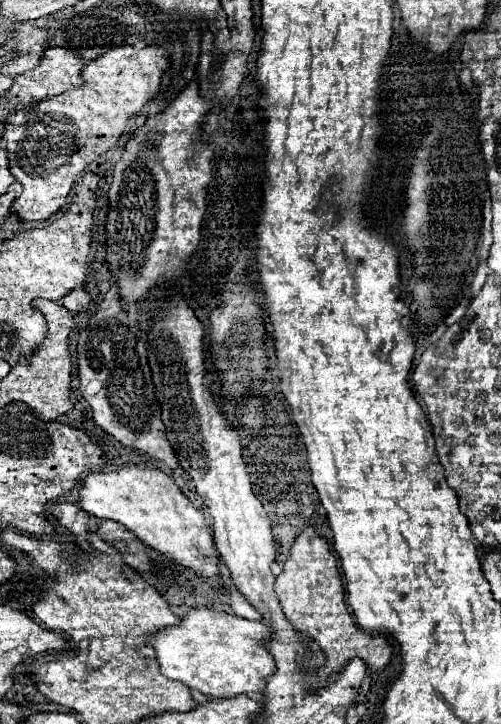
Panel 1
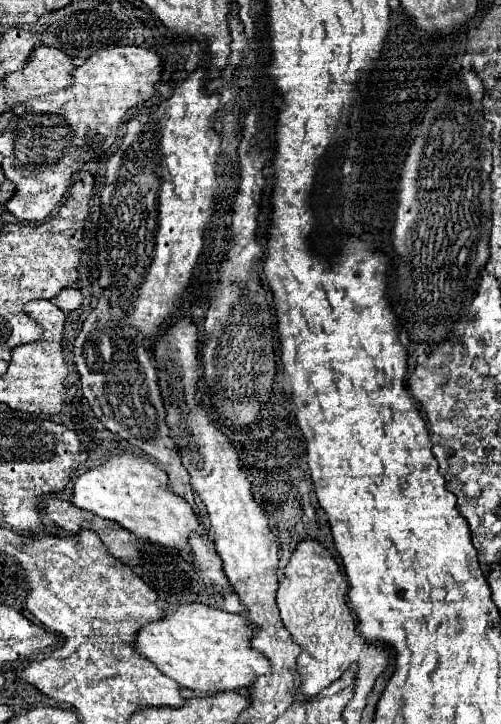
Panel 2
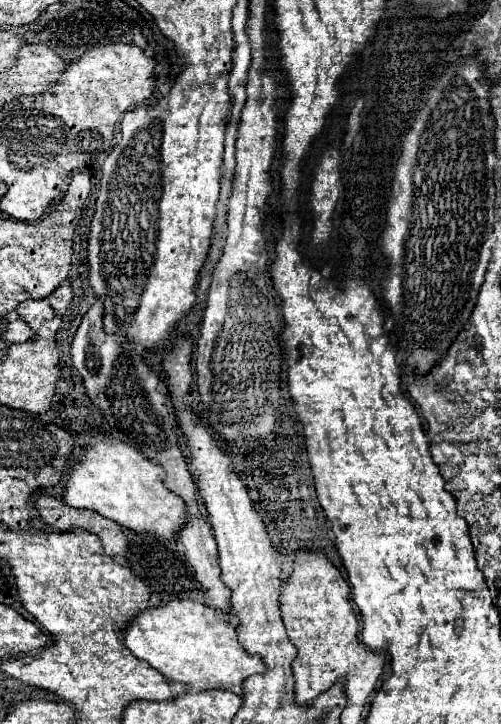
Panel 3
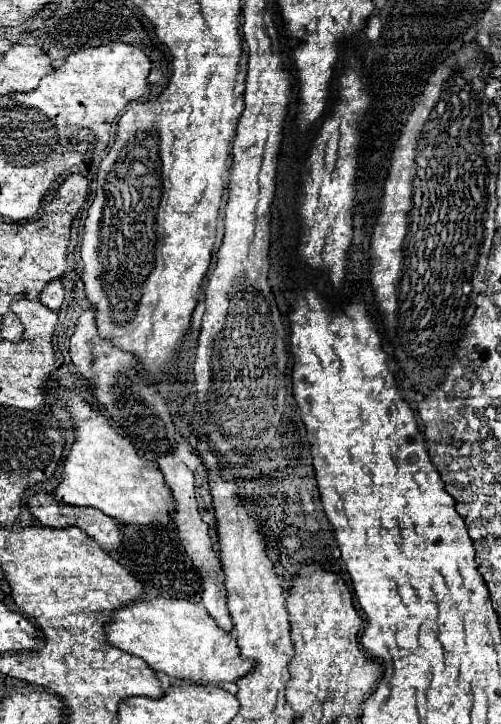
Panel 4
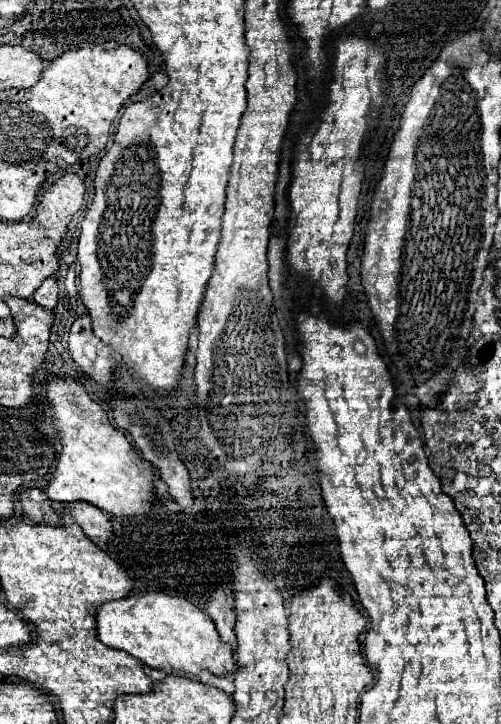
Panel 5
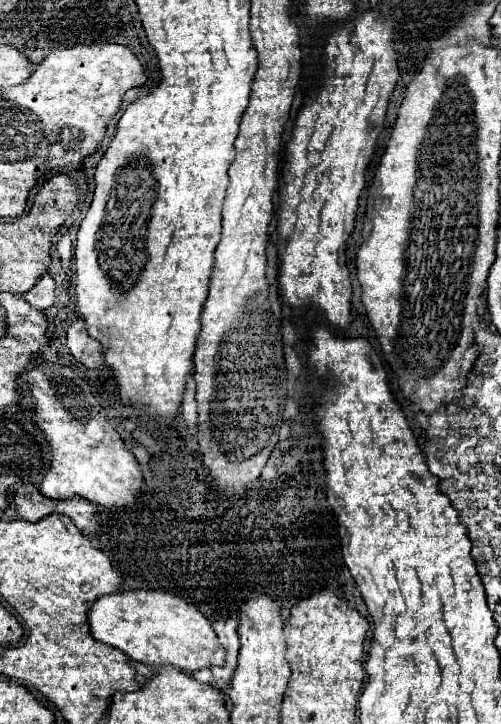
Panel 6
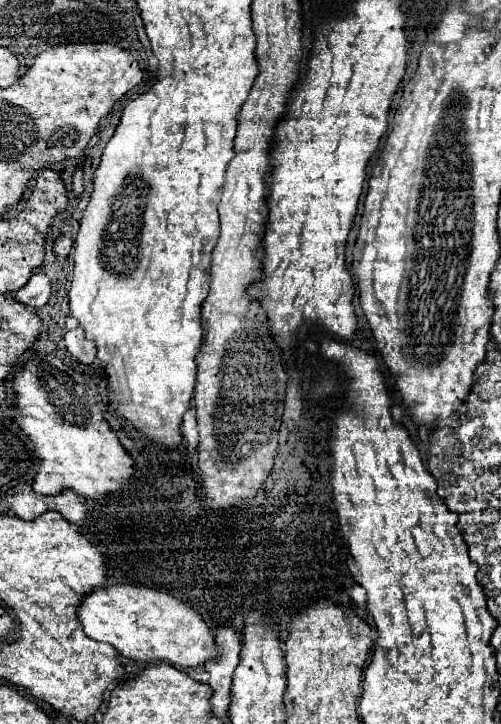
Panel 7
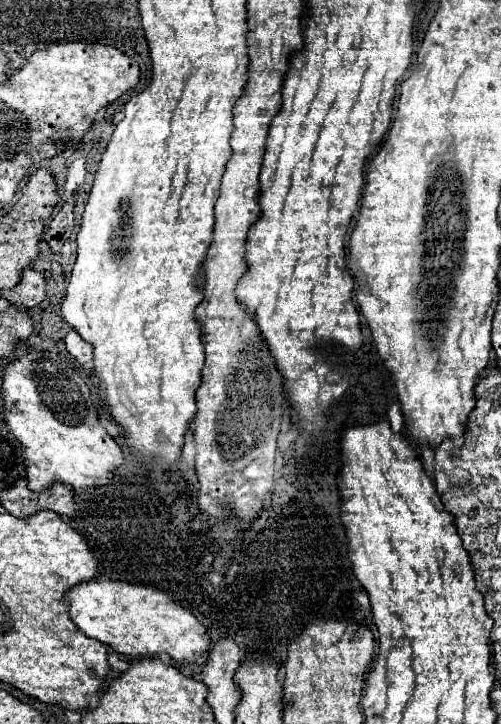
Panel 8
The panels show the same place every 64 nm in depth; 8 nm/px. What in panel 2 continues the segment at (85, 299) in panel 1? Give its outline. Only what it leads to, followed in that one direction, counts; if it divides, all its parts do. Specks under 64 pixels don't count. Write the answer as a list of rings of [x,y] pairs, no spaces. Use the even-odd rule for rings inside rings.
[[[68,286],[68,288],[64,288],[64,292],[60,292],[56,298],[52,298],[52,302],[62,312],[70,312],[70,310],[76,310],[76,308],[82,306],[82,294],[76,288]]]

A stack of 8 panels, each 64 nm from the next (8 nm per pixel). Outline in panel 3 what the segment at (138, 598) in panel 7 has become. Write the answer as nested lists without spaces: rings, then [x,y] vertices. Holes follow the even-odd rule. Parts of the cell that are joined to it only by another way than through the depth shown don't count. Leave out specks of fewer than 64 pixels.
[[[190,600],[166,602],[138,612],[122,630],[122,644],[168,680],[184,682],[196,690],[242,684],[248,676],[264,672],[264,662],[258,656],[244,652],[234,624],[224,612]]]

